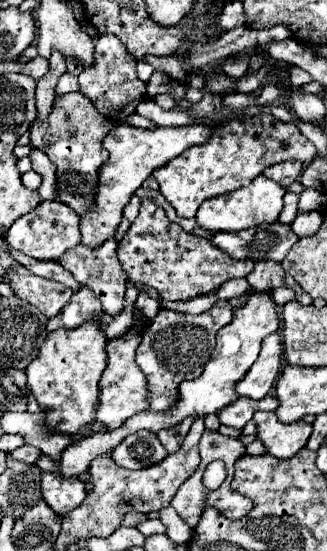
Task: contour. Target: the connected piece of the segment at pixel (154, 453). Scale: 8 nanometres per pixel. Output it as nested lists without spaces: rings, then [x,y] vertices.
[[[134,432],[132,436],[126,436],[116,450],[112,450],[112,458],[118,466],[130,468],[130,470],[140,470],[158,464],[160,460],[166,458],[166,450],[160,444],[158,436],[154,432]]]

